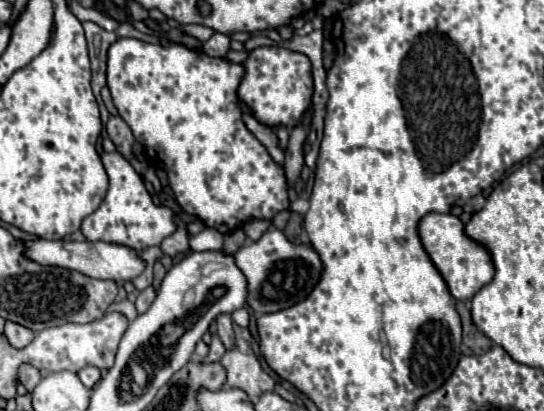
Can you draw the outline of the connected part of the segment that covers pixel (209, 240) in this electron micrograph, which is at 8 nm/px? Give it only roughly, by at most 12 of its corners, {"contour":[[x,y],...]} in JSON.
{"contour":[[205,228],[189,238],[195,252],[219,252],[223,234]]}

